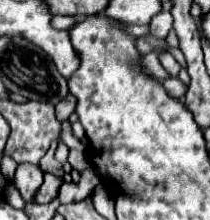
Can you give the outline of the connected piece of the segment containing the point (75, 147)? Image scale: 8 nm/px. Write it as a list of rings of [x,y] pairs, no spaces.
[[[63,124],[63,130],[61,130],[61,142],[65,142],[69,146],[69,164],[75,168],[75,170],[85,170],[89,164],[89,158],[87,158],[87,148],[73,136],[73,130],[71,130],[71,124]]]

